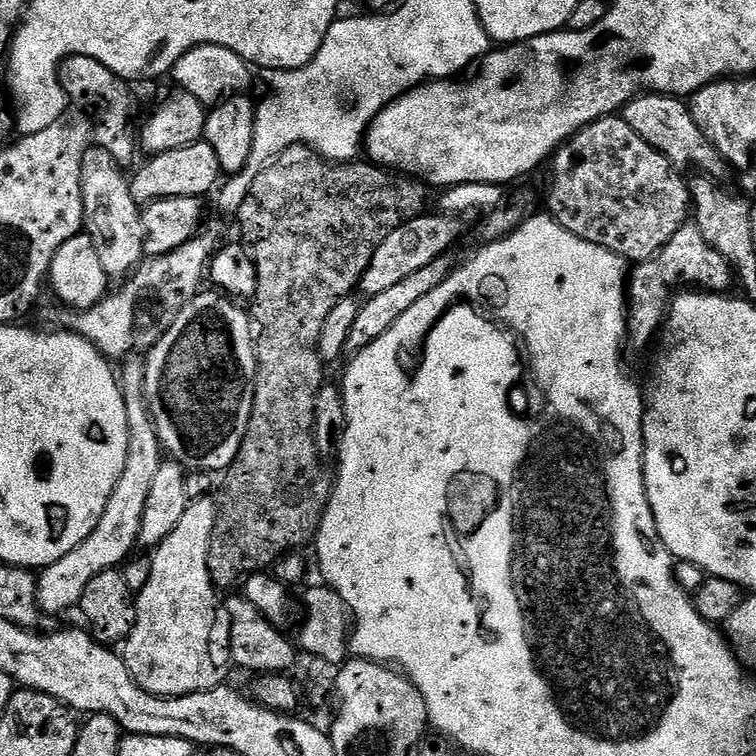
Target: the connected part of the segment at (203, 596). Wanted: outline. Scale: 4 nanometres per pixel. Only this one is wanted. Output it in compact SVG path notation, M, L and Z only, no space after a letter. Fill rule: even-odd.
M215 499L189 503L178 526L151 553L150 579L135 597L136 625L122 645L122 655L136 685L155 696L205 692L227 681L232 664L230 614L208 569L216 506Z

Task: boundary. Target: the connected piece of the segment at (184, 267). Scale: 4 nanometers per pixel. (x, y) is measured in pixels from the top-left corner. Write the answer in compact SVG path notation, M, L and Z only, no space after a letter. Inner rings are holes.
M205 227L196 233L195 238L186 242L165 256L148 258L140 267L119 285L117 290L109 291L102 302L90 310L77 311L70 324L71 331L89 340L109 361L123 361L133 354L147 353L174 326L174 318L196 296L200 295L202 285L210 272L212 257L221 247L220 232L216 228Z

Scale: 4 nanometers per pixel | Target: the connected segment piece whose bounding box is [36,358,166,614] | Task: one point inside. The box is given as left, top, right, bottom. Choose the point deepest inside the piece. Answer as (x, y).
(60, 587)

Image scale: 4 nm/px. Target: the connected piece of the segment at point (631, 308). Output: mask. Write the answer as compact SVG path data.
M695 223L682 225L678 234L662 246L657 256L641 260L631 269L626 280L626 307L628 309L628 331L626 340L629 345L644 348L652 339L657 339L667 317L670 301L681 290L703 290L708 294L724 294L734 284L734 273L720 254L702 238Z

